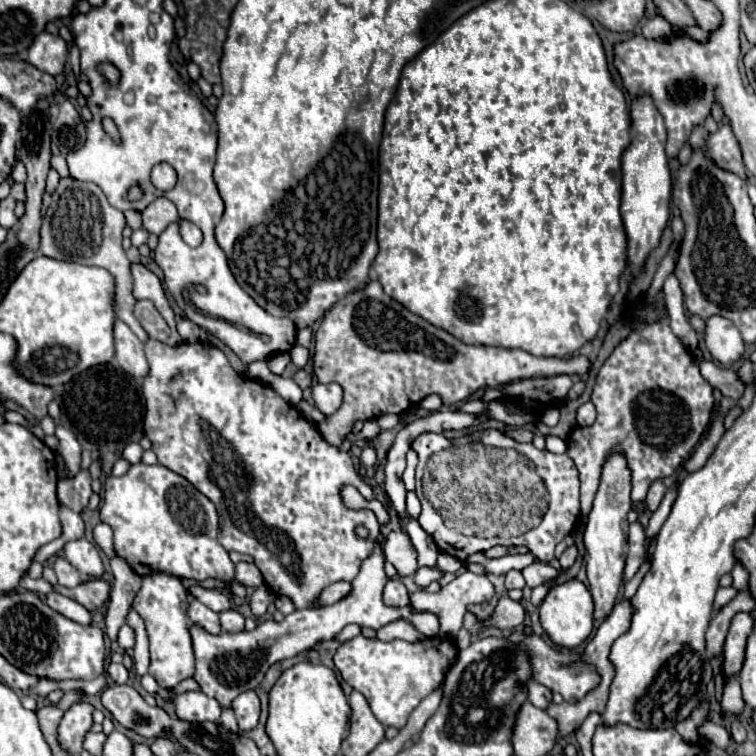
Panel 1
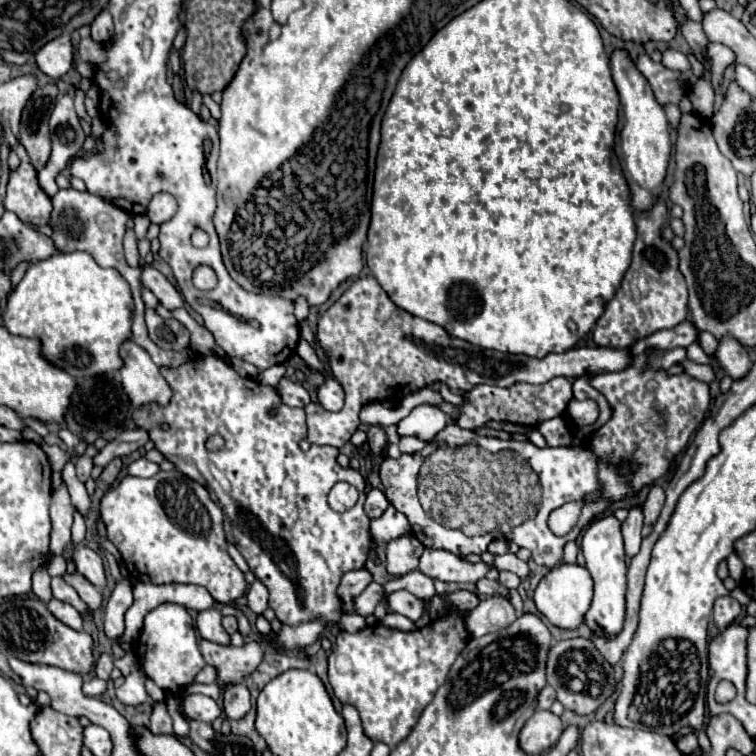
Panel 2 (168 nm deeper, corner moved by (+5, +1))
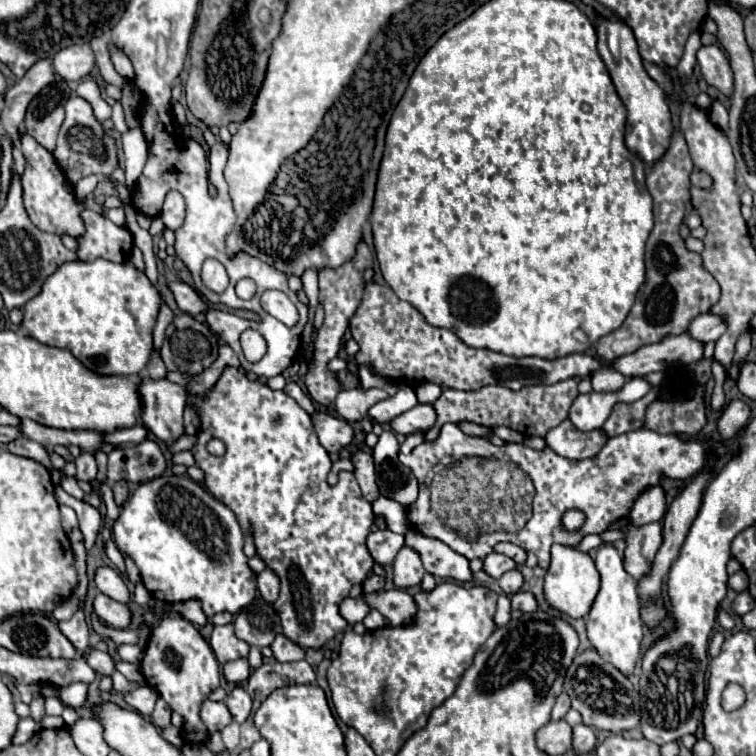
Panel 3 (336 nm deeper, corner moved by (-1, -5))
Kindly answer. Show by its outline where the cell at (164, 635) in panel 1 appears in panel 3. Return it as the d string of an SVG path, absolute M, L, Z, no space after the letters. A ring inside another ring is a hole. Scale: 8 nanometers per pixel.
M181 616L163 618L157 626L151 628L151 638L145 646L141 666L145 666L147 684L159 692L159 696L171 706L173 712L179 712L185 718L185 740L189 744L205 742L209 732L199 718L199 706L207 694L219 686L219 662L201 632Z

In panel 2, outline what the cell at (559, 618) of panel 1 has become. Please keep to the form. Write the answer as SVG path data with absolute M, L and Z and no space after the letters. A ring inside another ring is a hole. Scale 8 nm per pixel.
M557 564L553 566L535 588L537 610L559 628L577 628L583 622L585 612L589 610L593 596L593 578L585 566L579 564Z

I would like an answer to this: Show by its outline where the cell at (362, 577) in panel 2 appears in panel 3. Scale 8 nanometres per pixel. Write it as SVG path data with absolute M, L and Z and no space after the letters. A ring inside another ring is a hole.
M369 574L369 576L363 580L363 592L365 592L365 594L381 592L381 590L383 590L383 584L385 584L385 578L381 578L381 576L377 576L377 574Z

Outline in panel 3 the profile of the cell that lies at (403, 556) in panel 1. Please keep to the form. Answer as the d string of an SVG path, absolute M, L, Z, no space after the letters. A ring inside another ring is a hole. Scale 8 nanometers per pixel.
M403 546L399 554L393 560L393 582L397 588L409 588L417 586L425 574L423 562L419 558L417 550L411 550L409 546Z

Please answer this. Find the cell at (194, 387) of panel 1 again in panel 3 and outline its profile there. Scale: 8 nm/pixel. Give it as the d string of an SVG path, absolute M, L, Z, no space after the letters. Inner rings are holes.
M225 368L223 374L219 376L219 380L215 382L213 388L209 388L203 396L187 396L187 408L195 408L197 410L197 416L199 416L199 432L197 432L197 438L195 438L195 446L191 448L191 454L195 458L195 466L203 470L205 478L203 478L203 486L219 500L223 502L227 508L231 508L243 528L243 532L251 532L253 536L253 542L255 542L255 550L257 550L257 556L265 562L265 566L269 570L273 570L277 574L277 578L281 580L281 592L279 592L279 598L277 602L273 604L273 610L279 614L281 618L281 626L283 626L283 634L297 642L299 646L303 648L321 648L327 640L331 640L337 632L345 630L347 628L347 620L339 614L339 604L343 602L343 598L347 598L349 590L353 584L359 584L363 582L371 568L373 568L373 558L367 550L367 534L371 530L371 526L375 524L375 516L373 516L373 510L371 510L371 504L361 496L361 490L359 490L359 484L357 484L357 478L353 472L339 472L339 482L331 488L327 484L327 474L331 470L331 458L329 454L325 452L325 448L319 444L317 440L317 434L315 434L315 428L313 428L313 422L311 422L311 416L293 400L289 398L285 392L281 390L271 390L267 384L261 384L261 382L253 382L249 380L245 374L241 374L237 368ZM211 438L221 438L225 444L227 444L227 450L231 452L231 458L215 458L207 452L207 442Z

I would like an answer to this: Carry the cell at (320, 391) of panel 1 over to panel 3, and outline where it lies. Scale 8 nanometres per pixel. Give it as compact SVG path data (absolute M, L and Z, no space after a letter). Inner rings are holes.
M355 388L355 390L341 390L335 398L335 410L337 414L347 420L347 422L359 422L361 418L365 418L367 410L379 402L379 400L387 400L389 394L381 388Z

